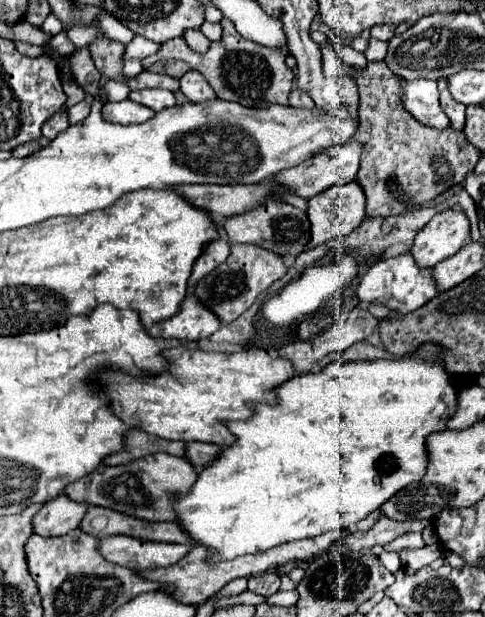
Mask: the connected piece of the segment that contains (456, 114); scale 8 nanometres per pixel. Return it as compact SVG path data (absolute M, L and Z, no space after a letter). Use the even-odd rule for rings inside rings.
M437 79L437 85L439 85L439 93L441 93L441 109L451 119L453 129L463 129L465 127L465 105L461 105L459 101L455 101L451 97L445 79Z

